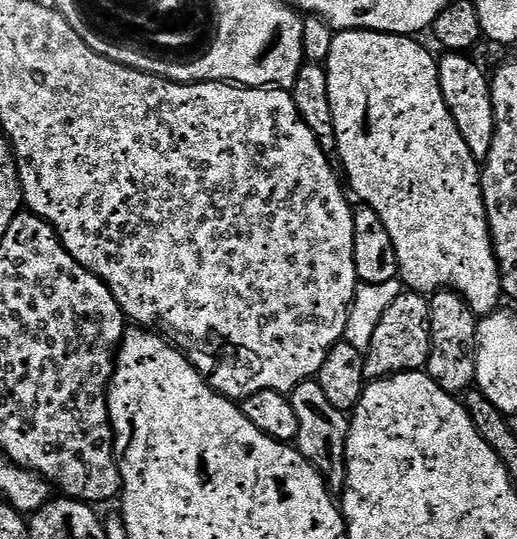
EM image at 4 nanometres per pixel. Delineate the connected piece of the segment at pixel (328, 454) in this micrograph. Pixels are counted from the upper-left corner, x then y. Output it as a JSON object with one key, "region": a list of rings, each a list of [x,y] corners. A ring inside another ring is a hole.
{"region":[[[313,378],[299,384],[290,393],[294,414],[298,414],[298,434],[294,446],[320,472],[320,477],[328,484],[329,492],[343,493],[348,467],[346,466],[346,438],[349,417],[338,406],[332,405],[322,391],[319,379]]]}

